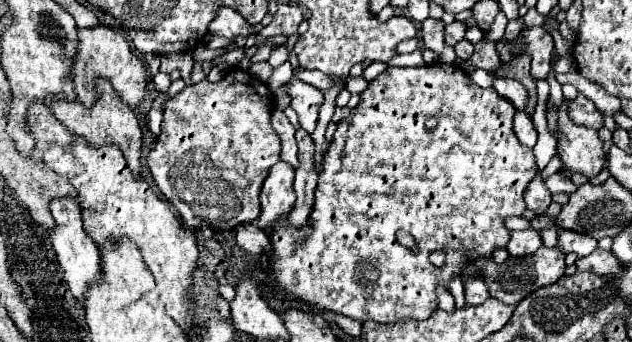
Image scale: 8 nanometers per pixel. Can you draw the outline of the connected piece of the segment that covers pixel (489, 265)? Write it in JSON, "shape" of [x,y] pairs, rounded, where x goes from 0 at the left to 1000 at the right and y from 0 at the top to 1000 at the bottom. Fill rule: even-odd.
{"shape":[[[858,722],[858,728],[851,728],[851,740],[829,751],[829,757],[826,751],[804,751],[794,775],[785,775],[782,763],[769,763],[769,775],[753,775],[753,781],[759,787],[763,816],[772,833],[772,851],[778,868],[801,880],[804,892],[816,892],[826,868],[839,863],[845,845],[883,822],[892,804],[896,769],[892,769],[892,740],[886,728]]]}

